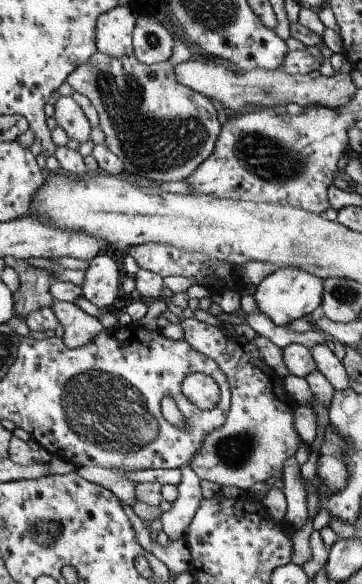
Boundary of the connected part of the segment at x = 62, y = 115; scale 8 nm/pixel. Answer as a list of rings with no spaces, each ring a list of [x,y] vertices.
[[[71,95],[60,96],[55,100],[54,117],[58,126],[63,128],[68,138],[75,138],[83,144],[88,141],[92,126],[81,107],[71,98]]]

